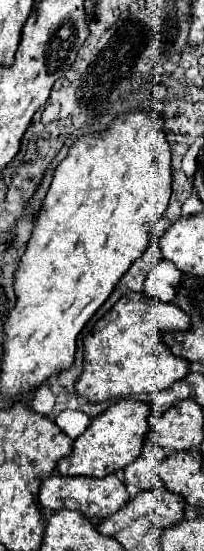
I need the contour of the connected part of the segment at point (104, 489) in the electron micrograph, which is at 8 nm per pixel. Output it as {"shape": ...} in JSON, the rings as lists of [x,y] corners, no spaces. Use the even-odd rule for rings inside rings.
{"shape":[[[51,475],[43,481],[39,501],[43,507],[51,511],[59,509],[69,509],[69,511],[79,511],[87,519],[105,519],[119,511],[127,501],[129,493],[125,489],[125,483],[121,483],[115,475],[107,475],[101,479],[91,479],[91,477],[63,477],[63,475]]]}

